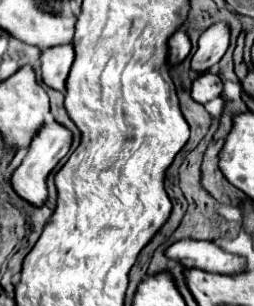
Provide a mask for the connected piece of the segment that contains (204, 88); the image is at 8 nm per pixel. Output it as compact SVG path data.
M206 71L192 81L190 97L196 103L208 103L220 95L222 95L222 81L214 71Z

